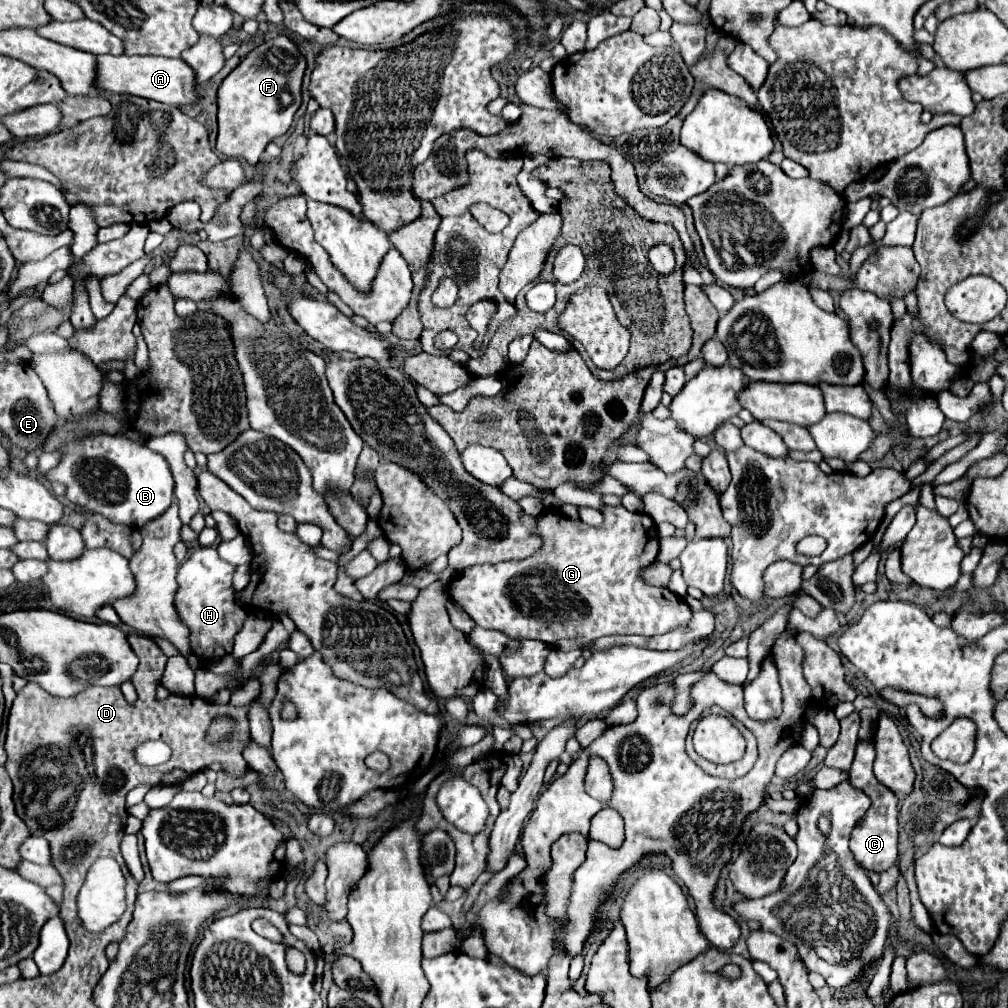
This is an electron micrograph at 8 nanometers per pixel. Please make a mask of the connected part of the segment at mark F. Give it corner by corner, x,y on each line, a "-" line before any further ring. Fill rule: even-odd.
276,36
254,48
218,88
218,152
256,164
264,148
286,134
302,102
300,86
306,60
288,36

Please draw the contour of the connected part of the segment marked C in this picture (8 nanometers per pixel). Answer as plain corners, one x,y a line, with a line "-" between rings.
858,742
856,748
856,758
852,762
850,768
850,782
854,786
858,786
864,794
870,796
872,800
866,816
860,820
860,824
856,824
856,828
852,830
852,840
850,840
850,850
854,852
856,860
860,862
860,866
864,866
864,870
874,870
874,872
884,872
890,866
896,864
898,860
898,796
890,792
890,788
884,788
884,784
880,784
872,772
872,764
874,764
874,742

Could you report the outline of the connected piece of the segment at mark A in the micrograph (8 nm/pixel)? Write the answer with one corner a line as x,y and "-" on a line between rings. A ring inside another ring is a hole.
96,56
96,88
104,94
132,94
164,104
190,104
198,98
194,84
194,70
184,60
160,56

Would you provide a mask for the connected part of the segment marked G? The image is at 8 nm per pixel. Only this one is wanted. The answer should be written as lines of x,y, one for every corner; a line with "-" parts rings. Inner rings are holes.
604,506
600,512
604,516
602,526
588,526
582,520
570,520
552,510
536,516
536,534
542,538
542,548
534,556
496,566
470,566
448,584
450,598
482,628
500,630
510,638
542,640
564,652
590,650
592,642
602,636
656,636
688,624
692,610
680,596
642,580
642,570
654,564
660,550
654,520
644,512
630,512
624,506

